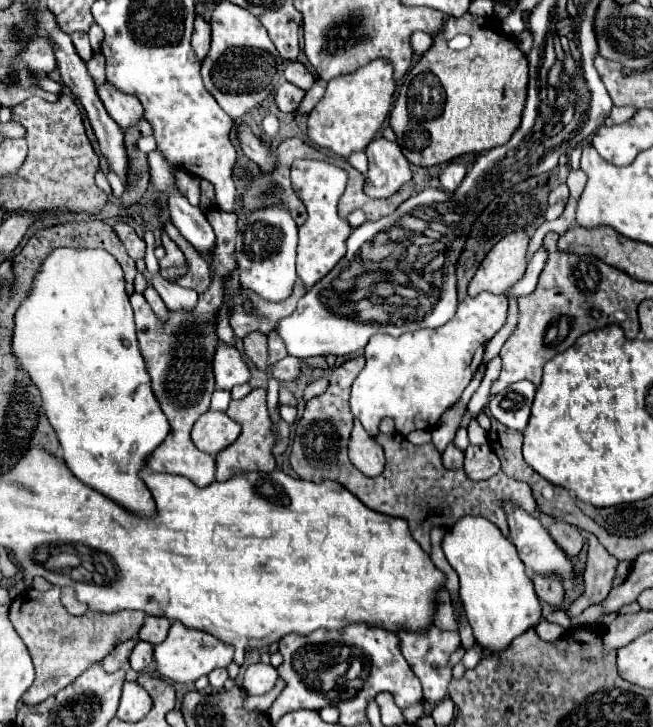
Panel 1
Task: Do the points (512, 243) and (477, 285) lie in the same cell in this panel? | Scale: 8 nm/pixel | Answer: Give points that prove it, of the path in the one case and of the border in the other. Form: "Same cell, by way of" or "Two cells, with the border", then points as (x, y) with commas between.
Same cell, by way of (480, 285)

